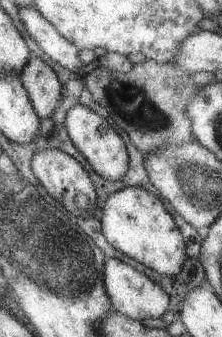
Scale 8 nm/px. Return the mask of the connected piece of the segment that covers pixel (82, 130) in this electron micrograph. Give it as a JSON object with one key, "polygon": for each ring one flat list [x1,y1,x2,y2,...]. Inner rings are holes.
{"polygon":[[74,105,68,109,66,117,64,117,64,125,67,136,78,149,80,155,88,162,90,169,96,175,100,175,106,181,122,181,128,171,128,156,126,155,126,147,122,139,116,131,111,127,111,122,105,120,100,115,90,111,88,107,82,105]]}

